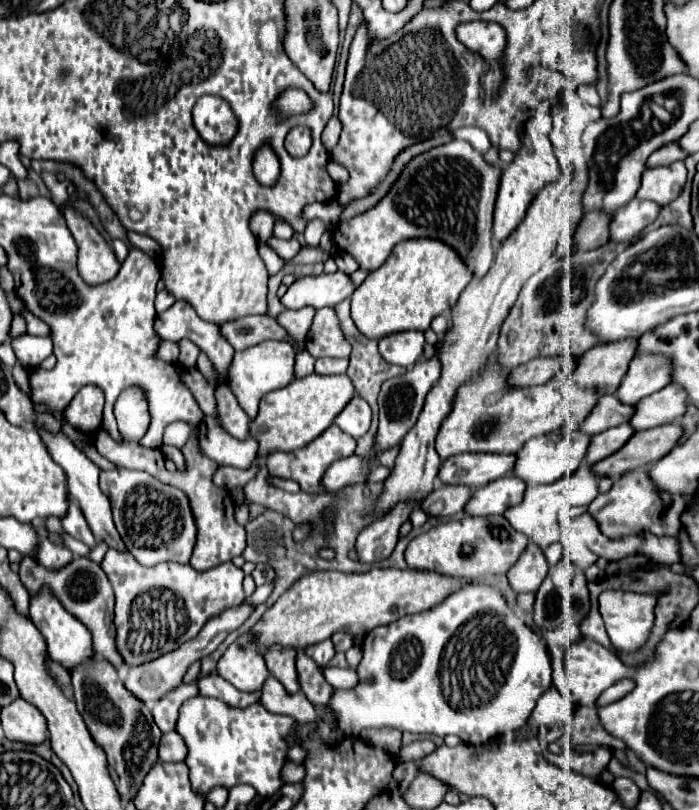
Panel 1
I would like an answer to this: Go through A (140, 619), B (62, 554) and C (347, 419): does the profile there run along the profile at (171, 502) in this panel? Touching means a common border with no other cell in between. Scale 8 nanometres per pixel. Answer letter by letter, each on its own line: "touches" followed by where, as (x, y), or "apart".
A: touches (154, 564)
B: apart
C: apart

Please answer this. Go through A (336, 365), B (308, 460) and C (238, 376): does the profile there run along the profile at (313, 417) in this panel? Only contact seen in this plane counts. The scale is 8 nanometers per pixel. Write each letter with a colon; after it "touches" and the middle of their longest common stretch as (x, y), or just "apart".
A: touches (328, 374)
B: touches (300, 447)
C: touches (267, 393)

